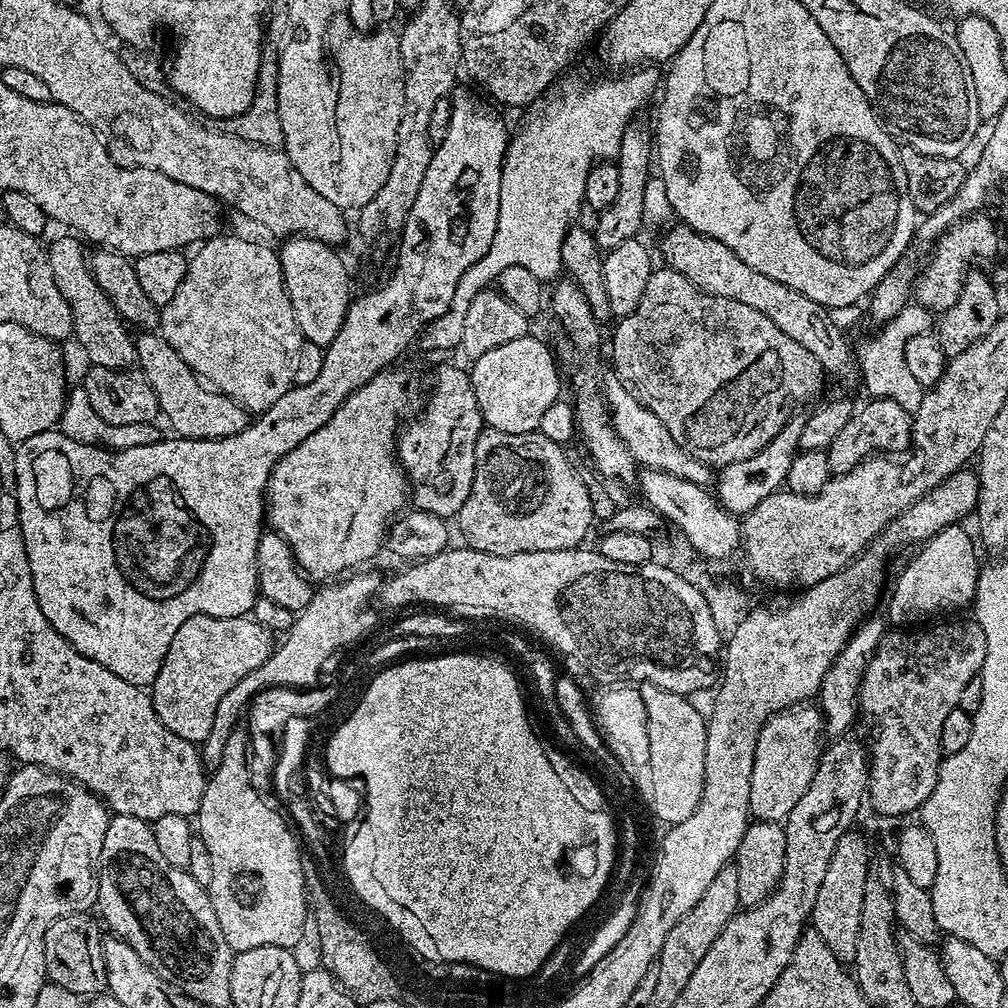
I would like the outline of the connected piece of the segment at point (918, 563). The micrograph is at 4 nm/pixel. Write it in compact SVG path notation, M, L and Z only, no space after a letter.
M960 524L943 528L925 540L915 549L916 557L905 566L892 590L887 619L892 619L896 626L916 626L943 617L940 616L943 612L956 614L959 613L956 612L959 608L967 609L976 596L982 567L982 559L976 553L976 548L978 549L978 544L973 533L971 536Z

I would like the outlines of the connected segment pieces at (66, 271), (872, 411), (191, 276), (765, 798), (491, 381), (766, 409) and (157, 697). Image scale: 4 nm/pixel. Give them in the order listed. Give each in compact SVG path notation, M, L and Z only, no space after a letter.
M64 235L68 236L58 237L52 245L47 245L46 251L50 274L54 274L54 282L58 285L62 298L66 298L66 306L70 306L72 336L88 355L89 365L97 368L131 369L137 363L133 333L118 314L118 310L114 310L114 302L110 302L106 294L102 294L102 286L94 282L92 266L86 252L84 256L85 245L75 235Z
M872 398L868 402L869 404L864 404L861 408L859 405L853 411L850 422L846 422L846 427L835 436L834 442L830 442L826 450L832 476L846 474L863 460L877 454L904 454L909 451L913 413L907 412L897 402L890 400Z
M224 235L203 241L193 251L197 252L191 253L178 294L159 309L158 331L205 384L238 402L245 412L259 414L274 406L294 386L294 362L298 362L298 350L305 339L294 318L290 294L284 289L284 271L277 249L244 236Z
M812 706L783 708L764 723L758 734L754 746L754 770L750 774L748 807L756 820L783 822L790 810L794 810L798 798L806 794L806 788L818 770L822 745L826 740L826 716L819 707L808 707Z
M527 334L506 345L489 350L482 357L471 361L470 375L474 386L474 398L478 398L478 410L485 425L494 430L506 430L506 434L526 434L537 431L542 422L542 414L550 410L560 399L560 372L552 352L534 334Z
M667 266L657 267L653 271L650 282L646 282L646 291L642 293L642 302L638 302L632 313L619 317L615 323L616 329L612 332L612 364L616 367L615 375L639 396L645 406L656 415L658 422L662 422L662 426L670 430L674 442L678 442L682 450L686 450L694 458L709 466L742 462L758 454L779 434L782 426L786 426L786 422L801 411L800 407L807 400L812 400L819 394L820 387L823 386L824 380L826 381L826 373L814 358L814 354L778 330L778 327L766 318L766 314L758 314L758 310L745 306L743 302L734 302L734 298L718 298L706 294L702 289L695 288L685 276Z
M251 615L238 618L214 618L213 616L195 616L182 622L178 634L174 634L174 642L170 642L170 650L166 650L166 658L150 686L152 705L166 730L178 734L178 738L186 738L191 744L200 746L210 734L210 726L214 726L214 710L218 710L218 702L237 684L246 678L250 670L258 670L262 662L272 657L274 636L266 626L253 620Z

